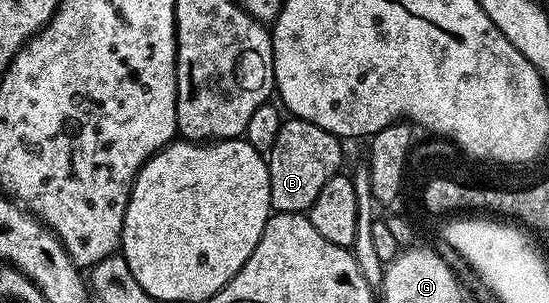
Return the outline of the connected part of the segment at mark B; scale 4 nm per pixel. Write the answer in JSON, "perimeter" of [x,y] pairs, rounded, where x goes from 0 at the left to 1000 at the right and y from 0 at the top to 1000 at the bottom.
{"perimeter":[[[519,389],[506,426],[506,465],[499,465],[495,495],[485,512],[488,568],[492,571],[492,663],[497,700],[561,700],[565,677],[572,677],[574,657],[579,653],[587,611],[594,611],[594,597],[601,597],[601,584],[608,584],[621,561],[619,535],[627,525],[627,498],[619,482],[623,482],[621,462],[594,426],[587,426],[556,393]]]}

